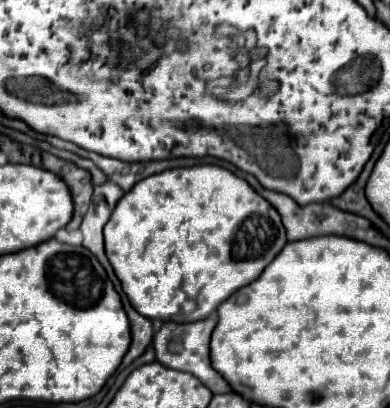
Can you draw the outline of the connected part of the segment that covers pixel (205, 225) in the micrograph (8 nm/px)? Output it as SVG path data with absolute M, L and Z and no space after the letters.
M197 164L197 166L189 166L189 168L171 168L165 170L161 174L153 174L141 182L137 182L115 206L109 222L105 224L105 250L107 250L107 258L117 274L117 278L121 280L123 292L127 294L131 306L141 312L143 316L149 316L151 320L171 320L171 322L193 322L193 320L203 320L209 318L211 314L215 314L217 306L227 300L235 290L243 288L245 284L253 282L263 268L281 252L281 248L287 244L287 236L285 236L285 226L283 220L279 216L279 212L273 208L273 204L269 204L263 196L259 196L247 180L235 176L233 172L229 172L227 168L215 166L215 164Z

